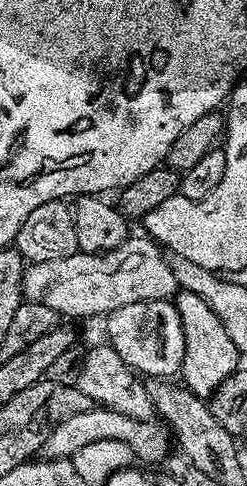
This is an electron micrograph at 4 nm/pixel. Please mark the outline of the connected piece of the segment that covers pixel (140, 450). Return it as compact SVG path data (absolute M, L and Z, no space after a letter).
M93 407L89 411L81 411L77 415L69 415L61 424L52 429L51 434L47 437L46 443L43 444L42 452L48 458L70 458L81 447L86 447L88 443L97 443L97 439L117 439L121 443L129 443L133 447L136 458L142 461L163 461L173 449L173 441L169 436L168 430L151 425L150 420L121 415L112 409L102 407Z

